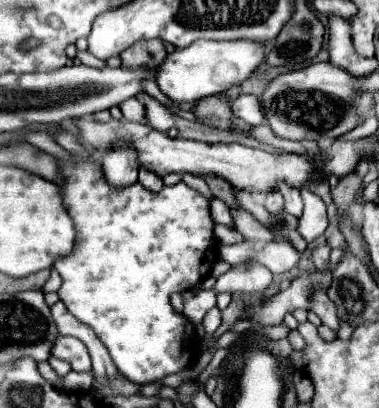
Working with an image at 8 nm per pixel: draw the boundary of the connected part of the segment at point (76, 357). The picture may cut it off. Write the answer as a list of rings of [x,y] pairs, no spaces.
[[[58,336],[56,344],[52,346],[52,356],[70,362],[72,370],[76,372],[90,372],[90,354],[86,350],[86,346],[72,338],[72,336]]]

